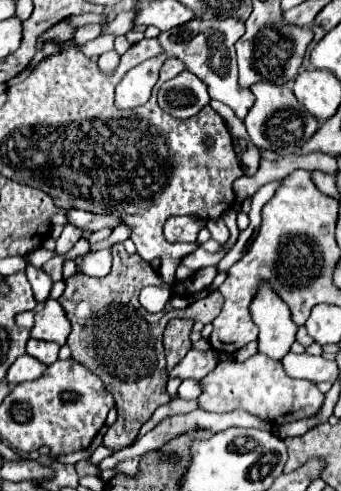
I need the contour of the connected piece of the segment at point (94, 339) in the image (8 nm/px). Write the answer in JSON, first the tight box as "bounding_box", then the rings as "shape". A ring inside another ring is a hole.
{"bounding_box":[59,243,223,451],"shape":[[[121,243],[111,247],[113,253],[113,269],[105,277],[89,277],[85,273],[75,273],[65,279],[65,291],[59,297],[61,307],[71,321],[71,333],[67,337],[67,345],[71,347],[71,359],[85,365],[89,371],[97,373],[115,397],[119,417],[109,427],[103,437],[103,445],[121,451],[129,447],[137,435],[141,425],[153,415],[159,405],[169,403],[167,385],[167,369],[165,369],[165,353],[162,341],[163,329],[173,317],[187,317],[201,323],[211,323],[223,305],[223,297],[219,291],[211,291],[207,297],[193,301],[185,309],[173,309],[169,303],[159,313],[149,313],[139,303],[139,291],[145,285],[161,283],[157,271],[141,259],[137,253],[129,255]]]}

